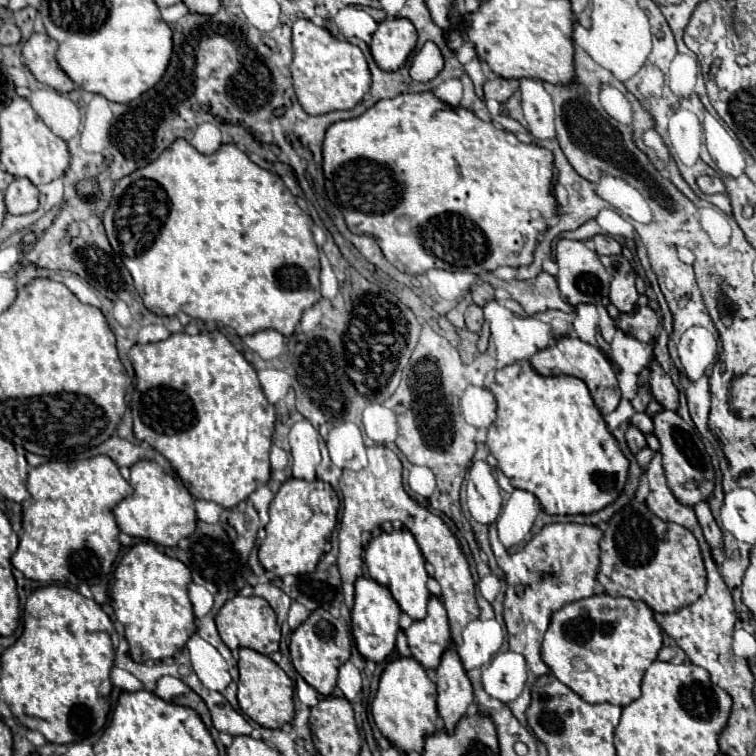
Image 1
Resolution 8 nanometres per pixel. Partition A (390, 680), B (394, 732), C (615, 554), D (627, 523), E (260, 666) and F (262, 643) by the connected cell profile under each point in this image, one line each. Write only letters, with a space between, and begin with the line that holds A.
A B
C D
E
F

